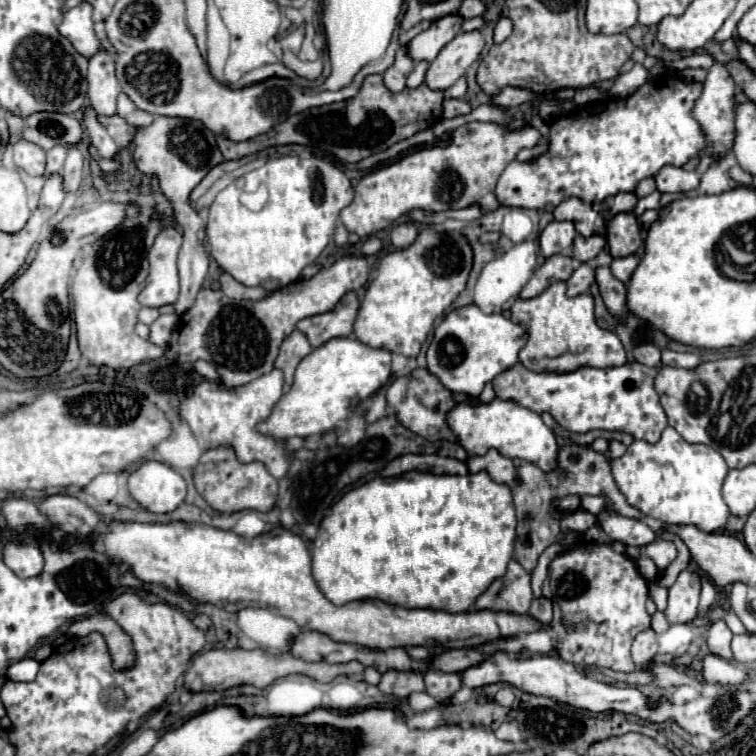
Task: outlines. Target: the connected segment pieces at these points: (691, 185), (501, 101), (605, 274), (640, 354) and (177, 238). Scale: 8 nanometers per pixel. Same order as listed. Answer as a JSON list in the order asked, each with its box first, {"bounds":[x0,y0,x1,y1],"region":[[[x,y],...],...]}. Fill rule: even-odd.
[{"bounds":[655,165,699,193],"region":[[[665,165],[655,175],[655,181],[661,193],[693,193],[699,187],[699,171],[687,171],[683,167]]]},{"bounds":[491,87,533,107],"region":[[[505,87],[499,95],[495,95],[491,101],[495,105],[501,105],[501,107],[517,107],[517,105],[523,105],[525,101],[531,101],[533,99],[533,93],[527,91],[527,89],[517,89],[517,87]]]},{"bounds":[595,265,627,315],"region":[[[597,265],[595,275],[597,275],[597,285],[599,285],[599,291],[607,309],[613,315],[621,313],[625,309],[625,291],[627,291],[625,285],[611,275],[607,265]]]},{"bounds":[633,345,661,367],"region":[[[637,345],[633,351],[635,359],[649,367],[661,367],[661,349],[655,345]]]},{"bounds":[139,227,183,307],"region":[[[165,227],[151,251],[149,251],[149,277],[143,291],[139,293],[139,303],[145,307],[161,307],[175,303],[179,295],[179,273],[177,273],[177,253],[183,243],[181,231],[175,227]]]}]

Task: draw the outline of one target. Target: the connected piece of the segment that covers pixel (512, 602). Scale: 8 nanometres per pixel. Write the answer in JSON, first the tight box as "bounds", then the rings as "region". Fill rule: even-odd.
{"bounds":[475,561,533,615],"region":[[[509,561],[507,573],[493,581],[489,589],[475,601],[475,609],[491,611],[513,611],[525,615],[533,599],[529,573],[515,561]]]}

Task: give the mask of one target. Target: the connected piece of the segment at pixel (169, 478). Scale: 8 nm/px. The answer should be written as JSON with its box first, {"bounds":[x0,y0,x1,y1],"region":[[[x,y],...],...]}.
{"bounds":[129,461,185,513],"region":[[[145,461],[129,475],[131,497],[151,513],[175,511],[185,495],[185,479],[169,465],[159,461]]]}

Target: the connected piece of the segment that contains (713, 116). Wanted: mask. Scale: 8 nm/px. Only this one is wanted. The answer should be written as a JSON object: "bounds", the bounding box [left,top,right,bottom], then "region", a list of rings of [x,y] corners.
{"bounds":[693,61,737,157],"region":[[[715,61],[707,73],[707,79],[703,81],[703,93],[693,107],[693,117],[703,127],[705,135],[707,135],[707,143],[717,157],[725,157],[735,139],[735,107],[737,107],[737,103],[735,103],[733,95],[735,95],[735,83],[733,83],[727,67],[719,61]]]}

